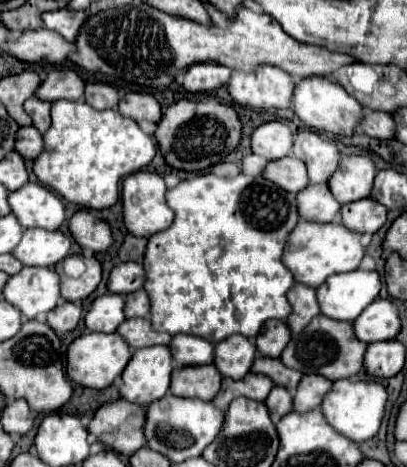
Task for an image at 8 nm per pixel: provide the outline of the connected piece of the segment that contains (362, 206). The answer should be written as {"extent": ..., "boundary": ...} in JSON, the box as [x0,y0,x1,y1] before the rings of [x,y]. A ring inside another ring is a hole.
{"extent":[340,198,388,234],"boundary":[[[372,198],[356,200],[340,208],[340,218],[346,228],[356,232],[370,232],[370,234],[374,234],[386,224],[386,214],[388,208],[382,206],[380,202],[374,202]]]}

